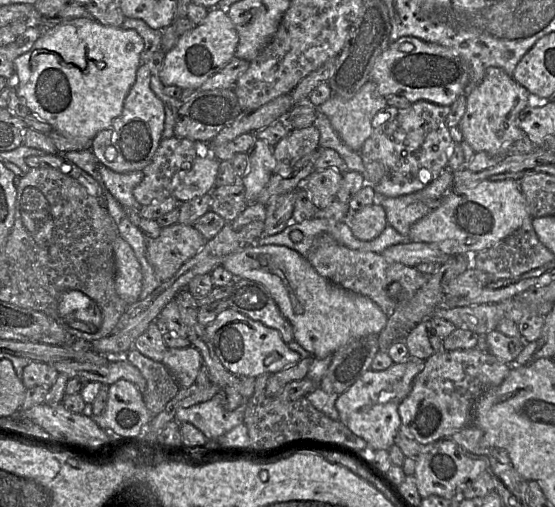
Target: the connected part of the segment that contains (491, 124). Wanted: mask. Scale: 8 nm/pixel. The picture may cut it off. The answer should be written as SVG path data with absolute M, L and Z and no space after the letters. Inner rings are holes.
M487 68L482 82L467 97L457 136L467 141L475 152L504 154L514 143L527 137L518 126L518 115L529 105L530 97L531 93L503 69Z

